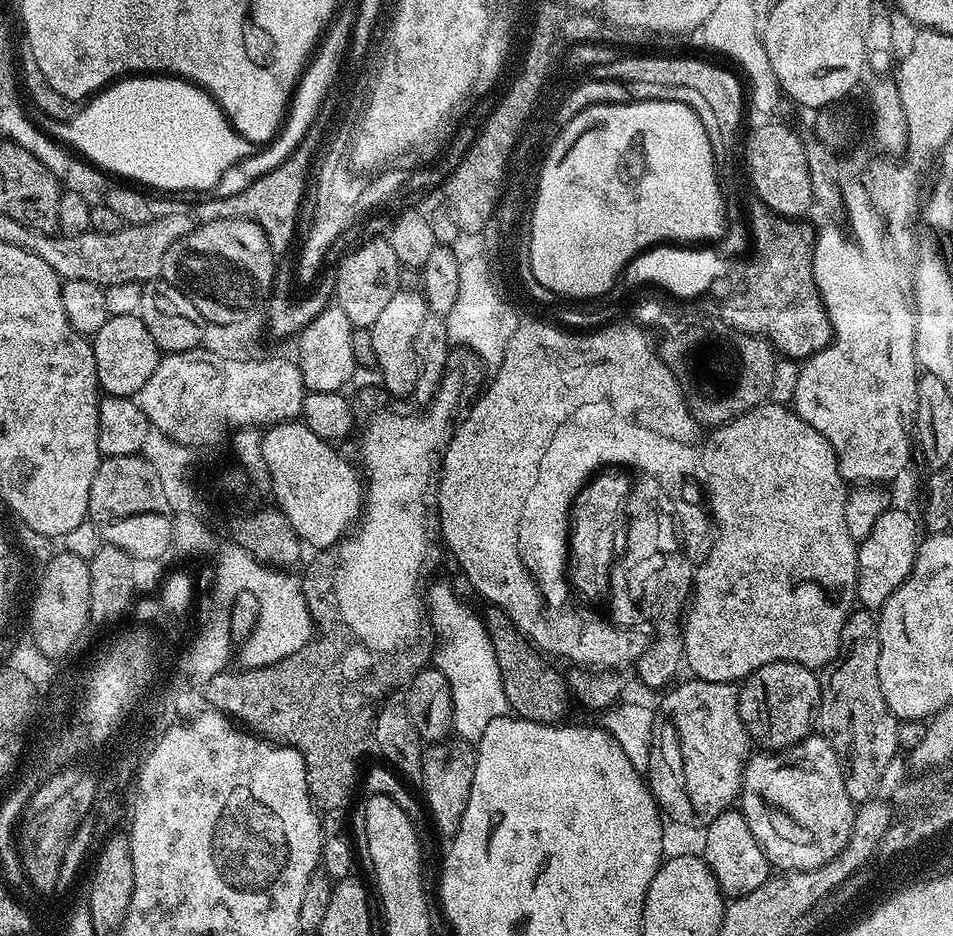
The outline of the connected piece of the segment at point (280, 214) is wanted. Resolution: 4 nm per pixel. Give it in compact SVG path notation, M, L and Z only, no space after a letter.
M305 140L300 151L291 153L274 170L270 170L266 174L262 174L262 178L250 182L250 186L246 186L246 190L238 190L238 194L230 194L229 196L213 195L212 200L202 201L196 208L197 217L195 216L195 219L206 224L215 220L249 220L264 231L273 253L284 254L296 236L296 220L298 224L298 217L301 215L304 204L304 195L310 183L310 176L304 172L304 164L310 164L308 163L308 152L312 152L312 140Z

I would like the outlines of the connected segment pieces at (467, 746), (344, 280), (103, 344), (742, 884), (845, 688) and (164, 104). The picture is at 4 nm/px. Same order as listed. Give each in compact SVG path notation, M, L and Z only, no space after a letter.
M449 738L433 743L425 751L422 766L422 778L419 787L424 787L424 800L428 803L428 812L436 823L436 828L445 838L455 836L462 822L462 814L466 814L466 802L470 802L470 786L474 782L474 766L476 765L476 750L469 741L459 738Z
M387 238L368 240L361 248L356 248L340 265L335 265L336 291L335 307L350 318L353 328L371 328L380 317L390 298L398 291L401 265Z
M139 315L109 316L102 330L91 337L90 343L94 350L96 377L101 389L110 396L132 398L139 394L142 386L146 386L150 374L154 374L162 355Z
M729 810L718 814L714 822L703 829L704 852L702 858L710 866L714 878L718 882L725 897L735 898L750 894L750 890L758 890L769 878L770 865L766 854L758 846L744 813L739 810Z
M856 610L842 626L840 653L819 673L821 702L818 715L818 732L830 742L840 760L840 769L846 782L846 794L854 802L871 800L877 795L883 774L892 760L897 759L899 723L882 698L882 688L878 682L878 620L871 611Z
M181 77L124 78L97 93L82 107L84 108L78 114L66 122L58 122L44 115L45 111L36 104L27 105L25 112L50 136L65 136L69 140L67 143L92 164L117 177L129 176L132 179L129 181L139 182L141 185L149 184L152 188L169 188L172 192L180 192L183 188L193 188L196 192L204 192L207 188L208 191L215 189L218 178L222 178L222 174L226 174L230 166L251 156L254 151L254 145L233 128L211 95L199 85Z

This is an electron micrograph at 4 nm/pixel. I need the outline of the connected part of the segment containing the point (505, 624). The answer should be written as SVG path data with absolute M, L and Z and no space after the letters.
M493 605L486 610L484 621L491 636L491 645L494 646L495 658L498 659L509 709L522 720L559 725L570 701L570 689L565 677L561 673L559 676L547 664L549 661L545 653L518 631L516 624L500 607Z

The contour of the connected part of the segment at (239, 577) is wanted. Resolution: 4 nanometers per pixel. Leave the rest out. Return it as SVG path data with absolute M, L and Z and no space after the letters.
M238 549L236 560L214 560L214 571L220 575L220 600L228 600L228 592L240 592L240 588L252 588L260 600L264 600L264 616L260 616L260 628L250 628L248 641L243 641L244 660L248 664L264 664L264 660L274 660L276 656L284 658L284 652L294 654L304 648L308 637L308 603L304 600L302 584L292 584L292 574L255 560L246 550Z

